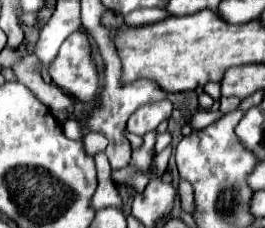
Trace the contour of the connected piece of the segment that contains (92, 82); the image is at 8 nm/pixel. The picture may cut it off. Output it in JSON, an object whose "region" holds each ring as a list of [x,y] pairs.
{"region":[[[82,27],[62,43],[60,53],[48,67],[48,73],[62,91],[78,97],[82,103],[90,103],[98,97],[98,67],[92,57],[88,33]]]}

